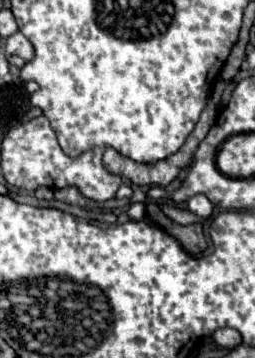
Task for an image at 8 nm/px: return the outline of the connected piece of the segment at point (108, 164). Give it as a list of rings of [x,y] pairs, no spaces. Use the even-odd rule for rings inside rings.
[[[205,108],[195,130],[189,134],[187,142],[183,144],[183,148],[169,156],[167,160],[161,160],[157,164],[137,164],[129,158],[123,158],[119,152],[115,152],[113,148],[107,148],[103,154],[103,164],[111,174],[123,176],[127,180],[131,180],[133,184],[139,186],[167,186],[169,182],[173,182],[177,178],[177,174],[181,172],[183,166],[187,166],[199,146],[199,142],[207,136],[209,128],[215,122],[215,110],[213,108]]]

